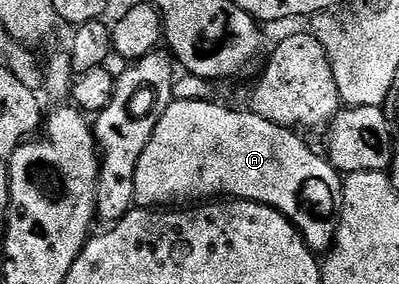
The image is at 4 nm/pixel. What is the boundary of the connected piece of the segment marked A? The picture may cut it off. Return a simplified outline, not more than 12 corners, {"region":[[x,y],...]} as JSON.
{"region":[[173,100],[135,204],[257,201],[313,253],[344,177],[291,128]]}

